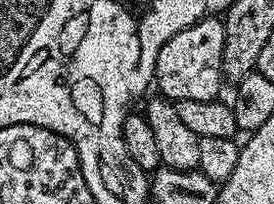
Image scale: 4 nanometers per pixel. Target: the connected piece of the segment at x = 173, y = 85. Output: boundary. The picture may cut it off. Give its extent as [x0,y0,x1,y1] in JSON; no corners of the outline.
[155,16,225,102]

